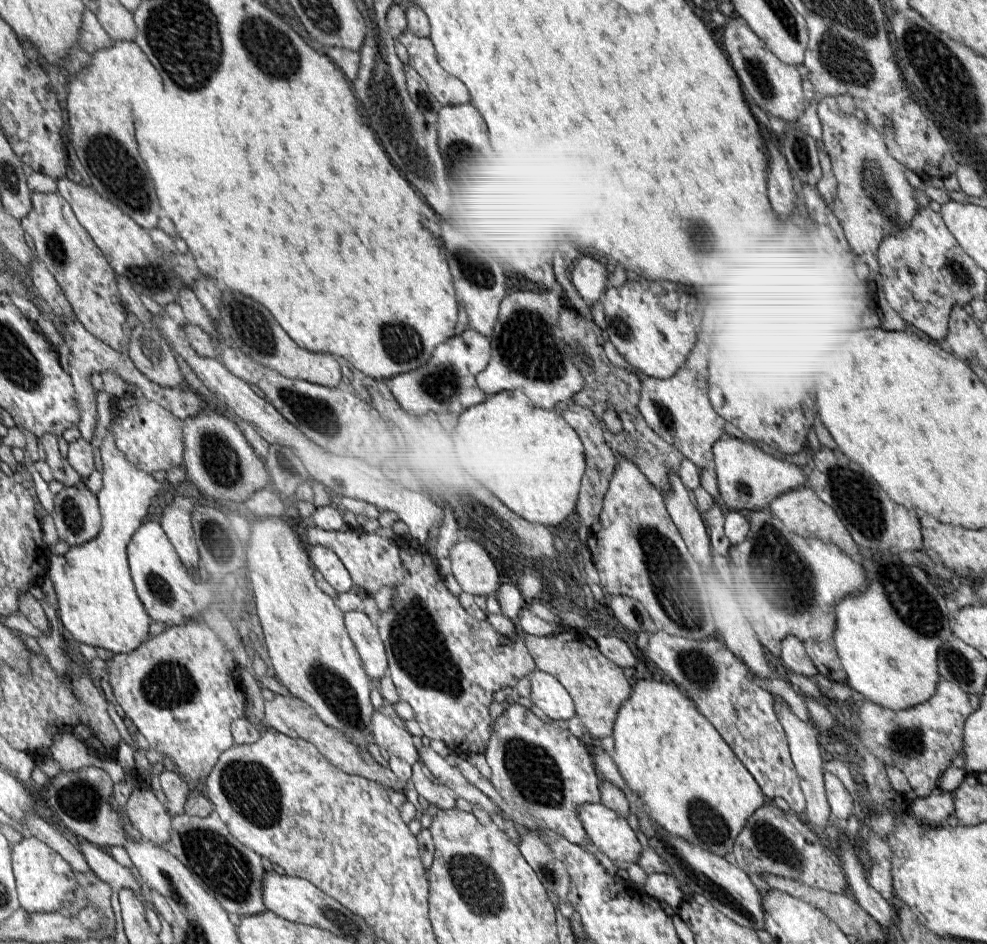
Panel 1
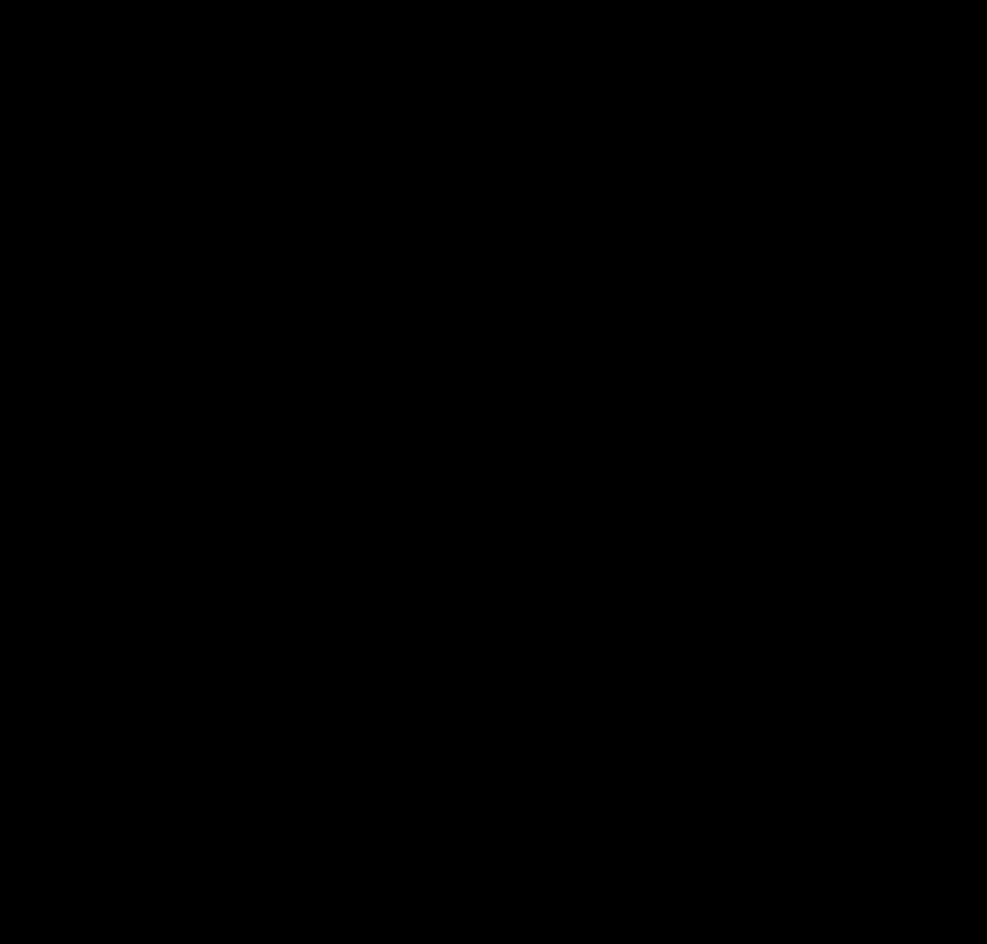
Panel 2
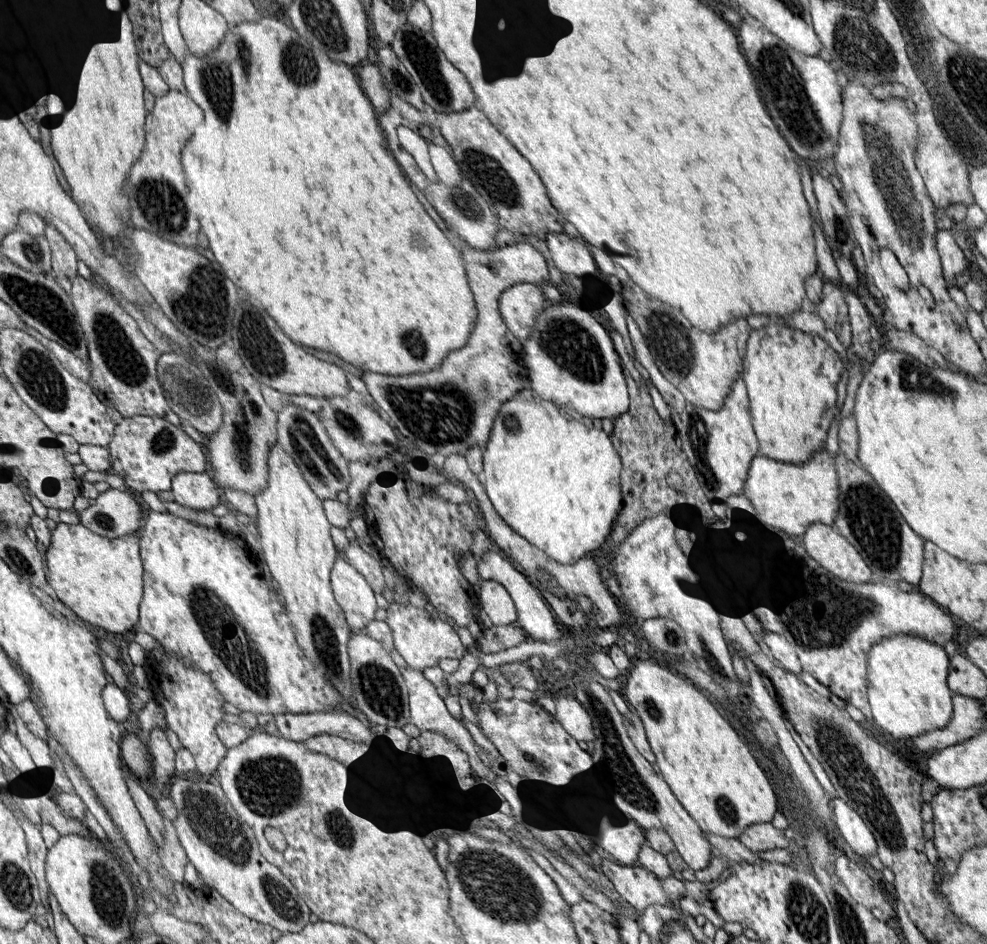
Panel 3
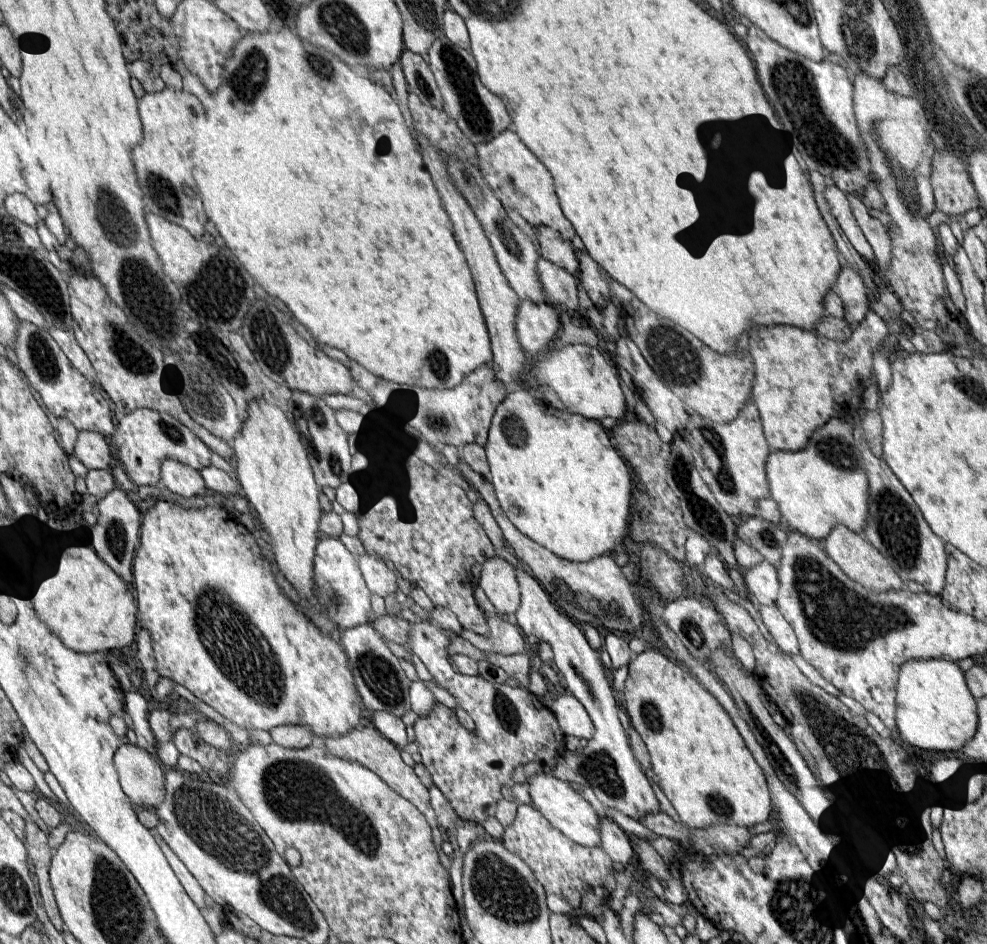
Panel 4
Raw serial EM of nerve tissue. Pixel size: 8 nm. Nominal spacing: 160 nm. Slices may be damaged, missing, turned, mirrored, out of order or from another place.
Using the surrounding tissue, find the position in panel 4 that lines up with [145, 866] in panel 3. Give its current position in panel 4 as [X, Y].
[138, 870]

